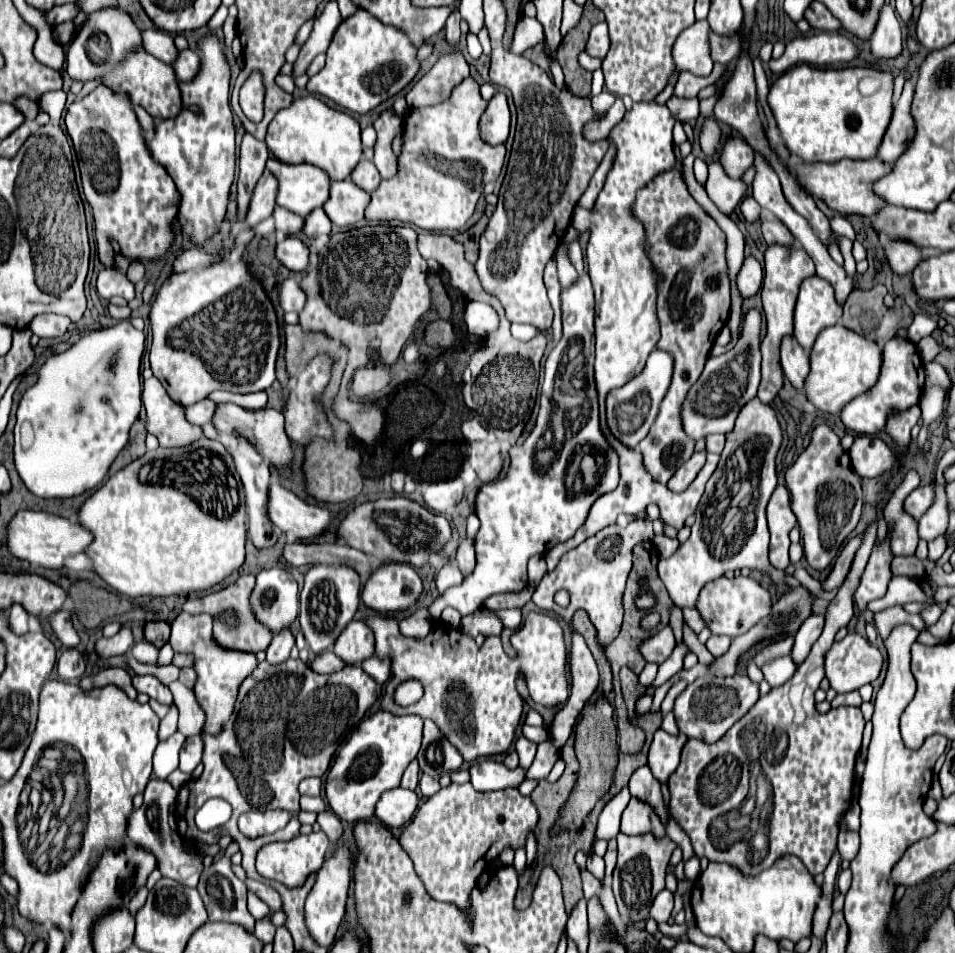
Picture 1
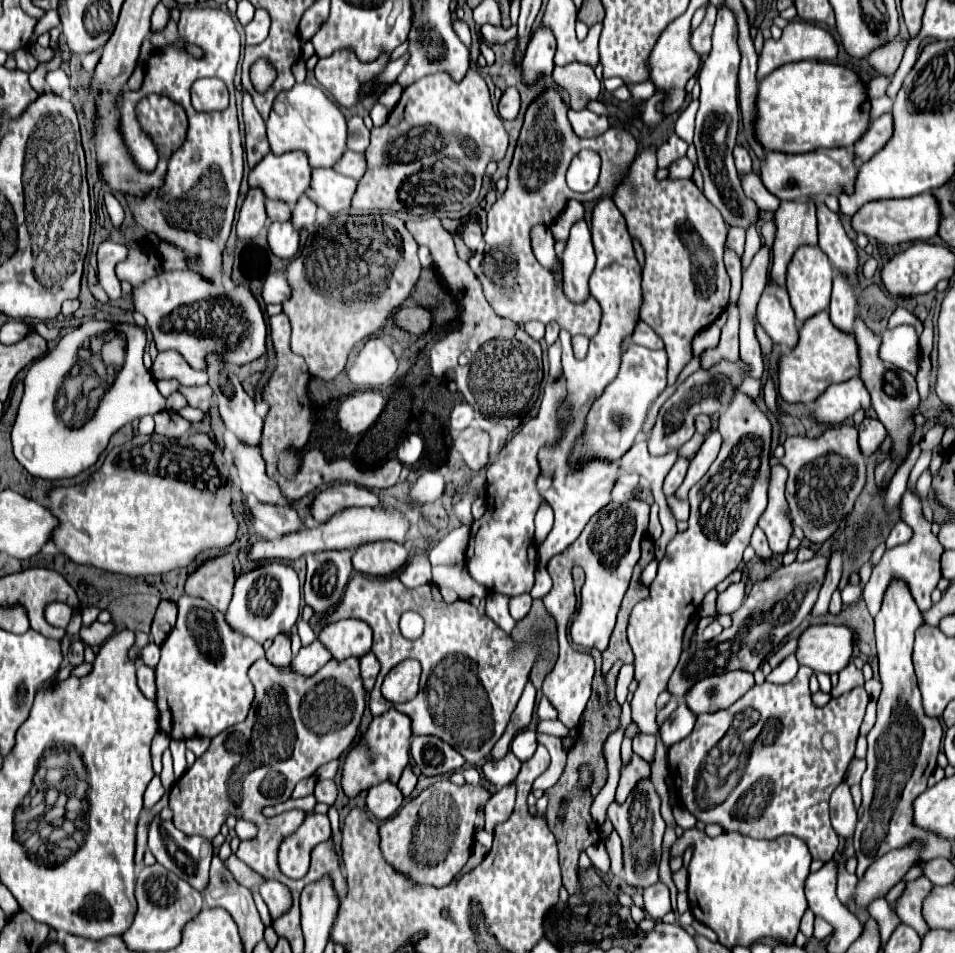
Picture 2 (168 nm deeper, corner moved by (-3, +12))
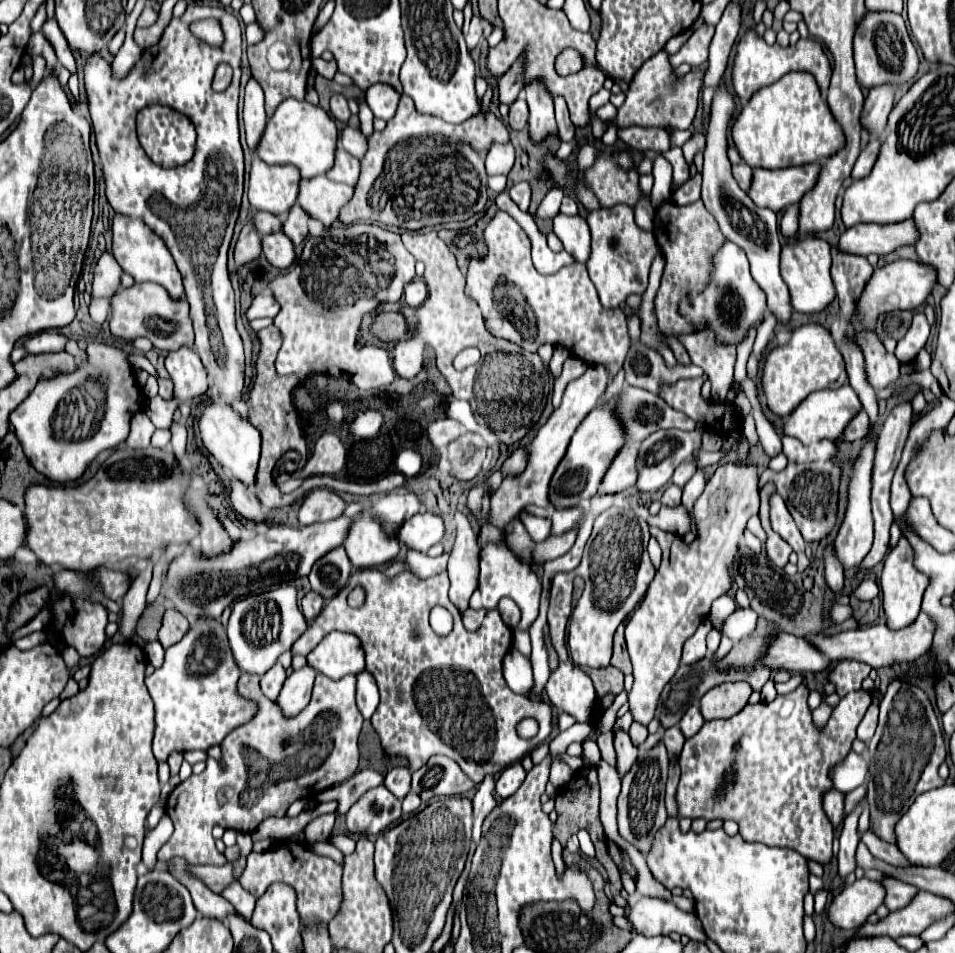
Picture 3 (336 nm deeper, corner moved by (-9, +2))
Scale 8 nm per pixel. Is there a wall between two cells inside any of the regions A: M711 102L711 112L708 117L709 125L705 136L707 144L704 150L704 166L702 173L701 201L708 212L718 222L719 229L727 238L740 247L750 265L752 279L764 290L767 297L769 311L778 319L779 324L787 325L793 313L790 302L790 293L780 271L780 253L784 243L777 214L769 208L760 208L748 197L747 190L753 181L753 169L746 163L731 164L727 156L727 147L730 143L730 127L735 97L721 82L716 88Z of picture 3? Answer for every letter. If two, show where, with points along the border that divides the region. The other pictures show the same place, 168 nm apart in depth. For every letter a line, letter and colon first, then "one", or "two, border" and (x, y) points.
A: two, border (731, 164), (730, 169), (735, 181), (746, 191)

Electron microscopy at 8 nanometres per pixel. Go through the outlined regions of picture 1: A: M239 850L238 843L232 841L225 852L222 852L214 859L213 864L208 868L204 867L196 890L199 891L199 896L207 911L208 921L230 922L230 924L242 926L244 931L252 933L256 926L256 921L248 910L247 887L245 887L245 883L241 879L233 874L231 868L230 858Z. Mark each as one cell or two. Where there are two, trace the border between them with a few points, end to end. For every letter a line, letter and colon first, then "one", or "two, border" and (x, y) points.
A: one

